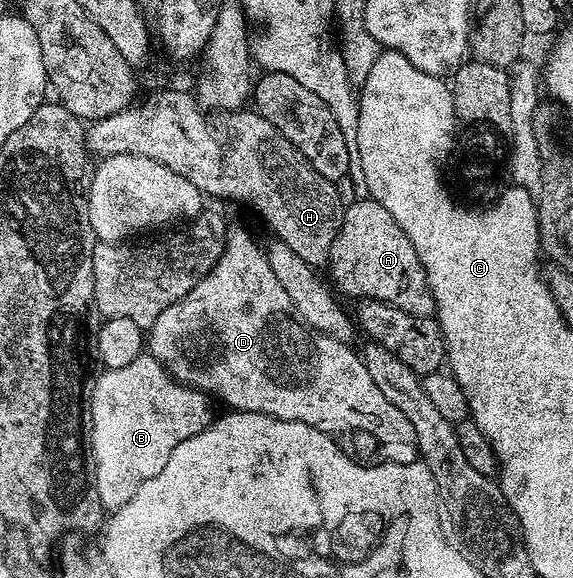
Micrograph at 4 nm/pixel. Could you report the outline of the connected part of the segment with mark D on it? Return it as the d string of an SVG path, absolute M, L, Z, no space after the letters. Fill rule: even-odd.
M231 230L228 231L227 245L217 262L217 266L213 266L213 270L209 275L201 278L197 282L197 286L193 286L193 290L189 290L189 294L185 294L185 298L173 302L173 306L161 310L157 322L153 322L146 333L145 344L149 349L150 355L163 363L163 367L171 373L173 379L178 380L181 384L187 384L191 388L196 388L198 392L206 392L208 396L214 398L218 403L220 400L221 403L228 404L226 406L228 409L237 412L260 412L278 420L300 420L306 424L316 426L344 424L347 428L356 428L359 432L368 432L373 439L380 440L383 444L414 445L415 431L413 430L413 422L409 422L409 418L405 418L405 414L401 414L401 410L397 410L397 406L393 406L393 402L389 402L389 398L385 398L385 394L381 394L381 389L374 384L369 370L365 370L365 362L362 355L356 349L354 352L350 343L333 338L324 332L317 332L313 328L308 328L295 315L294 311L295 307L289 298L289 294L285 294L285 286L281 286L281 282L277 282L277 274L273 274L273 266L269 266L269 258L266 251L262 247L258 248L255 245L255 240L249 233Z

